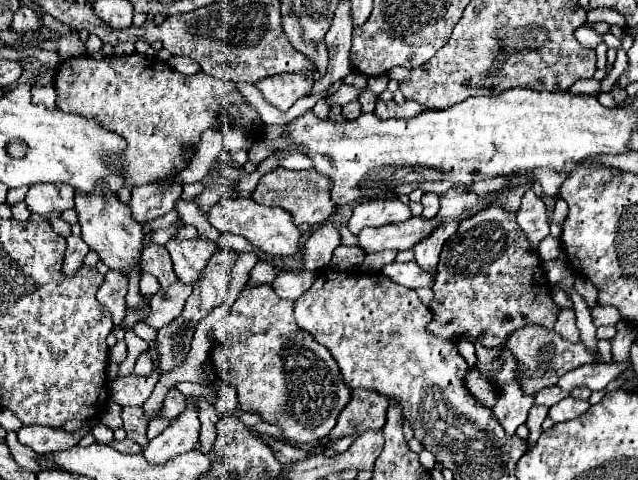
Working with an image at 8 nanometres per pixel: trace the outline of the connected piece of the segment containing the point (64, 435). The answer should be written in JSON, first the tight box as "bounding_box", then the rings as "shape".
{"bounding_box":[17,426,83,454],"shape":[[[21,426],[17,436],[21,444],[27,444],[37,454],[67,450],[75,446],[79,438],[83,438],[83,434],[69,434],[65,430],[55,430],[47,426]]]}

